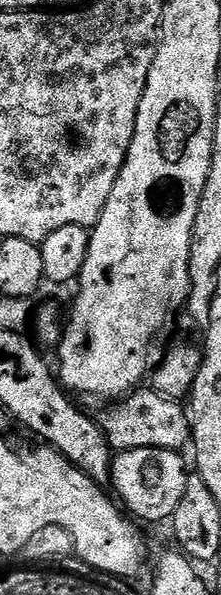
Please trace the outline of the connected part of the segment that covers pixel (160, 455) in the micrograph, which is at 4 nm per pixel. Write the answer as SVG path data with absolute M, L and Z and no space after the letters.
M150 447L116 453L113 456L110 485L111 488L116 488L115 496L119 504L133 518L141 517L144 521L164 522L171 518L172 512L178 507L178 502L182 500L182 495L186 491L190 472L189 466L184 466L180 456L181 454L174 449L151 449Z

